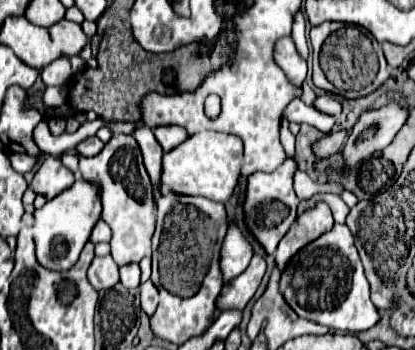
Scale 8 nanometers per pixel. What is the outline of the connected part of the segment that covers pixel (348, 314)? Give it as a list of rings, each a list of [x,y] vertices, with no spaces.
[[[335,223],[331,231],[307,243],[307,247],[303,247],[303,251],[287,263],[285,271],[281,271],[279,291],[299,317],[331,329],[361,333],[371,329],[381,319],[377,307],[369,299],[369,283],[347,225]]]

